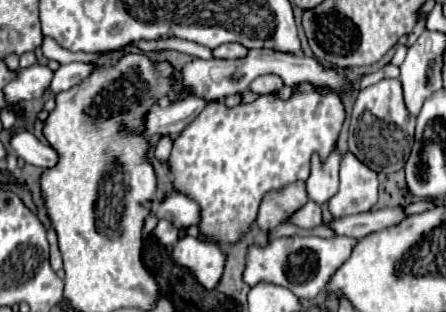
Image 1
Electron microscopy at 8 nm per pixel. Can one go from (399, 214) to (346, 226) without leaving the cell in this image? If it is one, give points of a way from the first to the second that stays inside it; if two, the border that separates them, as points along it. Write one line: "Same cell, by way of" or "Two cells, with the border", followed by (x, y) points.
Same cell, by way of (349, 223)

